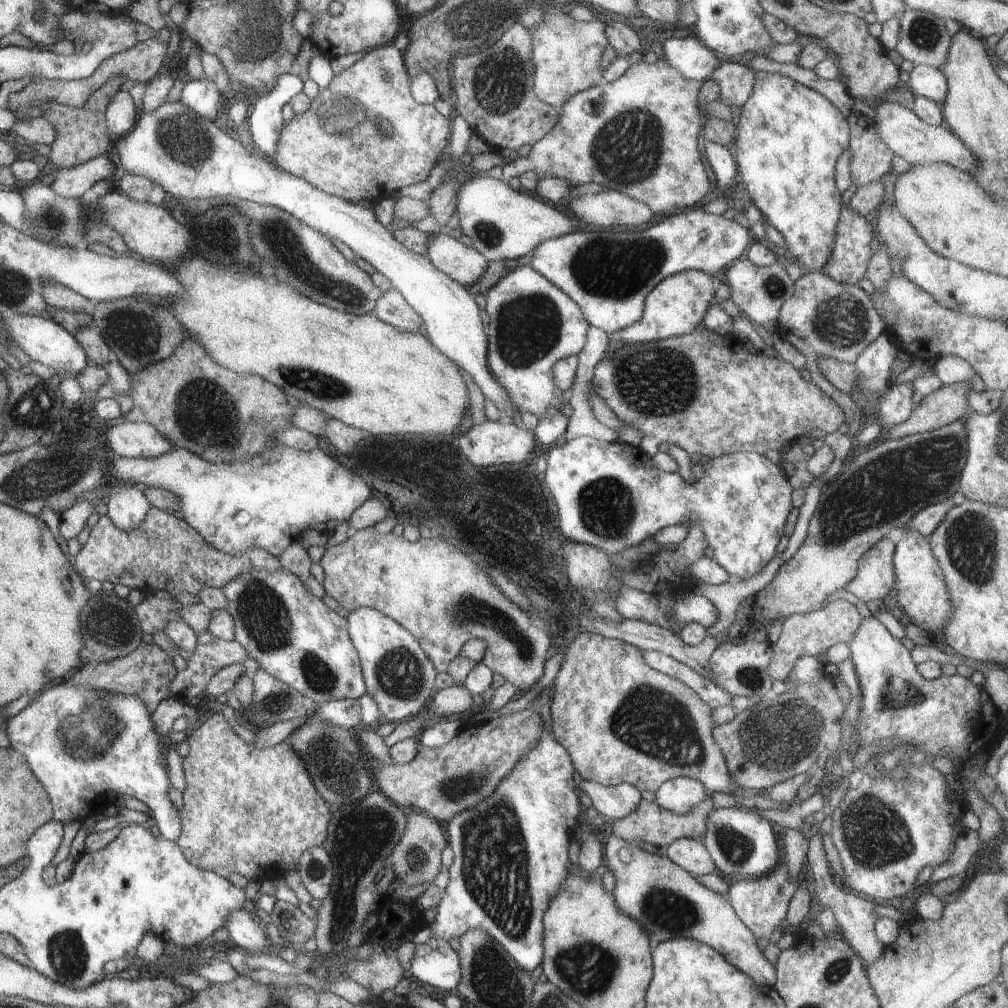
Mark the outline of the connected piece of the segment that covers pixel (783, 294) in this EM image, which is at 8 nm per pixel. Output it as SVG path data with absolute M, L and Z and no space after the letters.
M745 256L733 260L724 271L723 281L731 288L731 299L739 306L742 314L746 314L752 322L760 324L768 332L774 335L778 328L779 312L781 306L794 294L795 281L788 274L783 262L777 260L767 267L759 267L752 264Z

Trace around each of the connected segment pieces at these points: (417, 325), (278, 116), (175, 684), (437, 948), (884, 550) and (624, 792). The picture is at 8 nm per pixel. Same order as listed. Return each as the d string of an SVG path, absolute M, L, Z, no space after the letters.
M394 287L384 292L372 313L401 331L418 333L424 327L424 319Z
M295 72L282 75L268 94L258 97L252 114L248 116L248 128L253 144L263 157L271 158L277 151L277 143L286 122L282 108L294 95L302 93L304 81Z
M208 631L197 635L197 647L191 655L186 655L186 669L177 672L170 686L171 696L173 698L199 699L202 692L207 687L210 679L222 670L225 666L234 663L244 663L249 658L248 651L238 641L223 641L222 639L212 636Z
M432 937L426 944L417 945L412 967L412 978L434 988L456 992L460 982L458 955L448 941Z
M884 538L860 557L857 575L848 585L848 590L856 600L880 603L894 588L894 553L895 544Z
M582 781L582 789L592 800L592 806L607 821L615 821L634 812L641 803L640 791L631 784L620 783L607 787L592 781Z

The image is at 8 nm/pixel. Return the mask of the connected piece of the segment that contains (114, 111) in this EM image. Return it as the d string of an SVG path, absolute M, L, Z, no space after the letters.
M118 91L114 94L110 99L105 118L112 139L118 140L134 128L138 112L128 91Z

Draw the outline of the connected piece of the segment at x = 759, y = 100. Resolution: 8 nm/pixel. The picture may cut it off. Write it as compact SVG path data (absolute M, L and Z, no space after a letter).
M766 71L755 73L753 93L740 109L741 117L737 125L735 142L732 148L736 164L738 165L739 182L742 184L744 190L746 190L746 194L748 194L751 203L754 203L767 219L767 222L784 236L787 244L787 254L794 256L804 272L820 271L831 257L831 252L835 245L837 222L840 220L841 210L843 209L843 203L841 202L842 193L838 190L834 182L834 172L836 172L836 160L847 149L849 143L849 124L847 118L828 98L824 98L819 92L803 84L798 84L798 82L787 76L782 76L778 73L767 73Z

